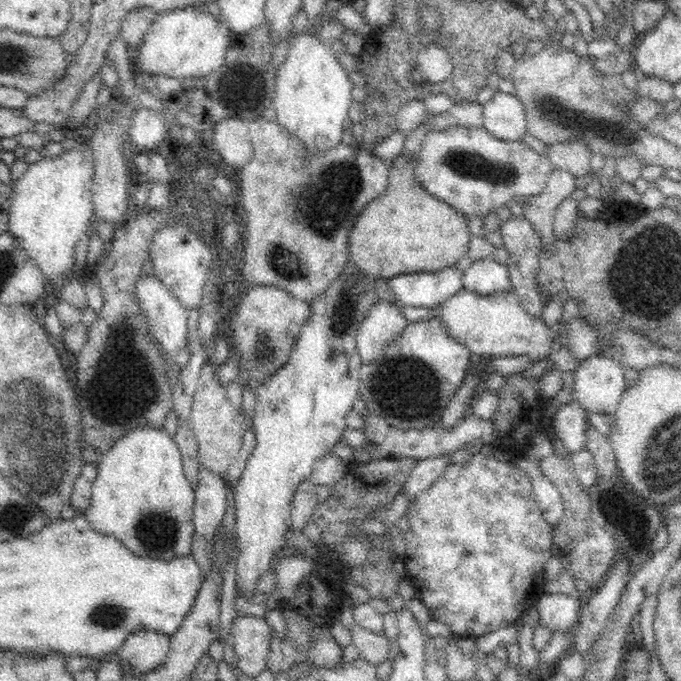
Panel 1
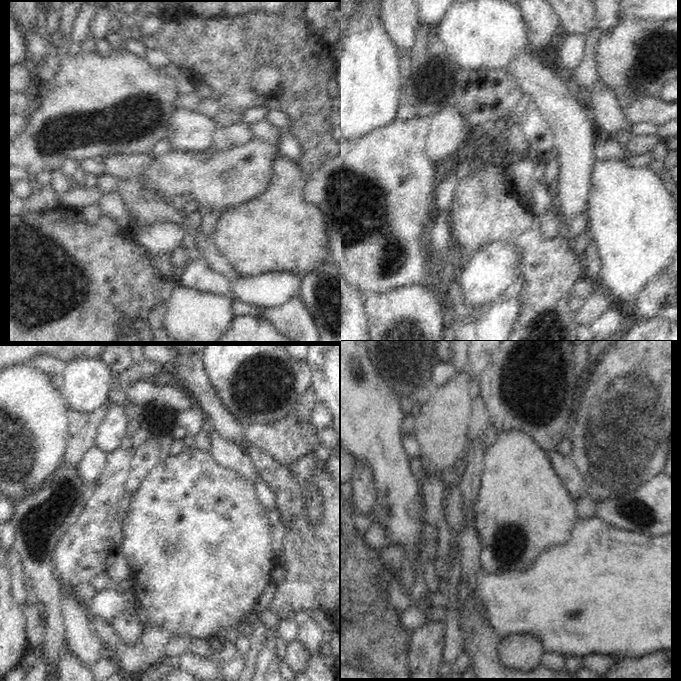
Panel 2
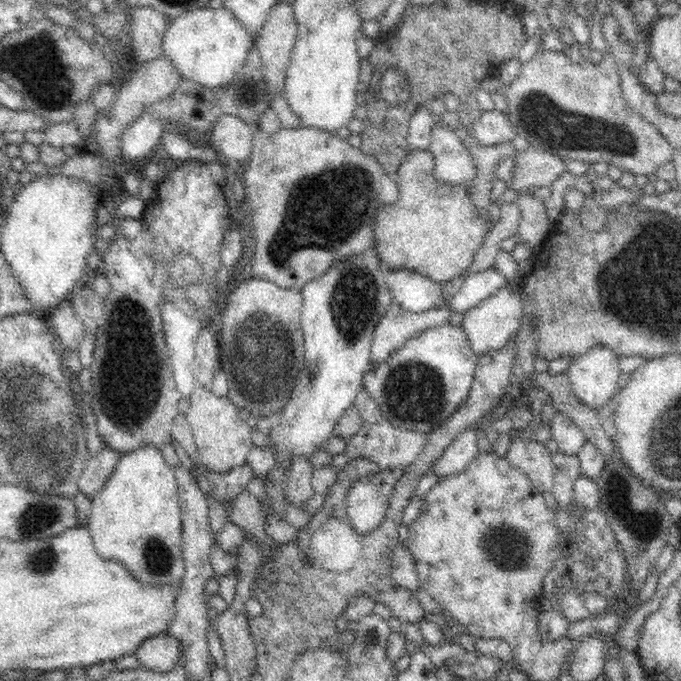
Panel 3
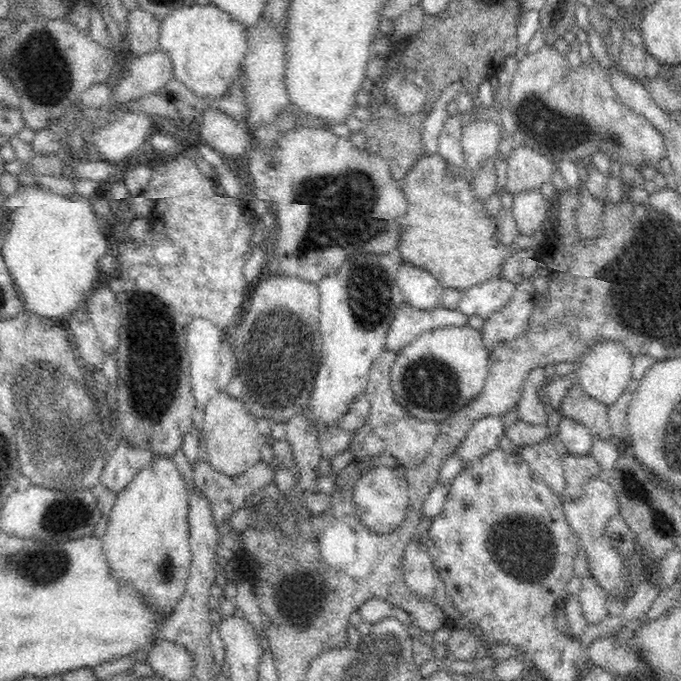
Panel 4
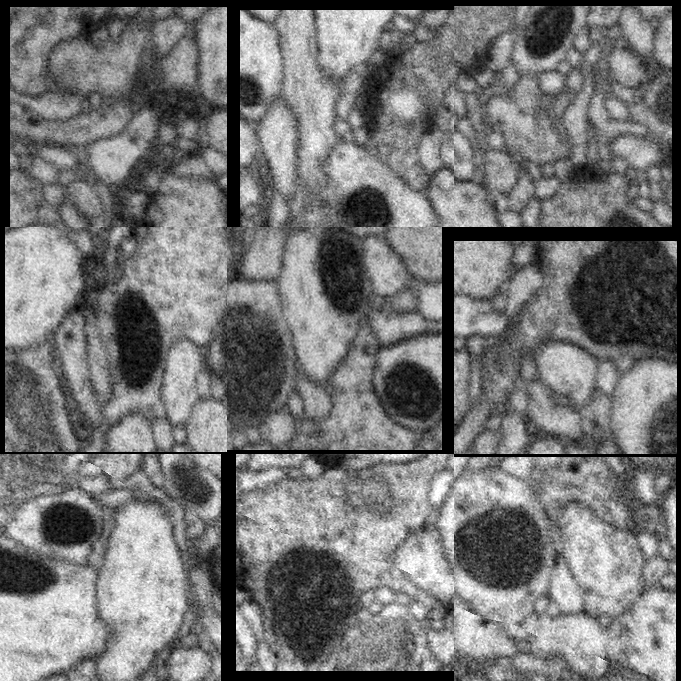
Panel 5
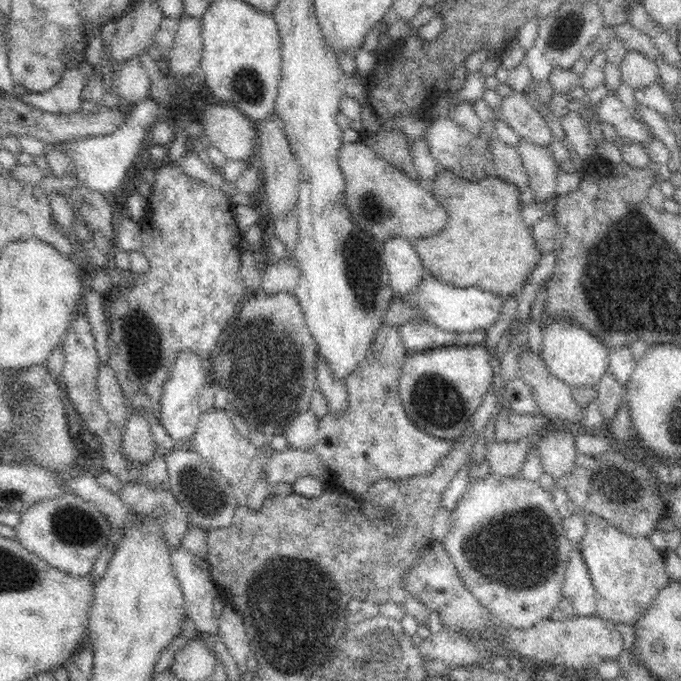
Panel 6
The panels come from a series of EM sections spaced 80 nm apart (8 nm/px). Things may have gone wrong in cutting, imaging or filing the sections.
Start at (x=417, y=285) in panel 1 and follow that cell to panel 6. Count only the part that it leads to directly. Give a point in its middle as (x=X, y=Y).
(x=405, y=270)

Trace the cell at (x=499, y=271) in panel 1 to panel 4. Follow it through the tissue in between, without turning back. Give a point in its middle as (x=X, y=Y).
(x=483, y=301)

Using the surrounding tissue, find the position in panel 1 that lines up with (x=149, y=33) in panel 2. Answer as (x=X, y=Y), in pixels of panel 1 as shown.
(x=533, y=28)

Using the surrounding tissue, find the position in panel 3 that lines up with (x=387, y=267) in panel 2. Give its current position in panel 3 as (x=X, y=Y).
(x=283, y=265)

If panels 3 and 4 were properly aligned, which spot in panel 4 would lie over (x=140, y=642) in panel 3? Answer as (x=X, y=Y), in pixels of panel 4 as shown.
(x=143, y=644)

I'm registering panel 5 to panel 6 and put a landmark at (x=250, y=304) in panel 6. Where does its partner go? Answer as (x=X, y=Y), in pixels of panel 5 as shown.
(x=229, y=296)

